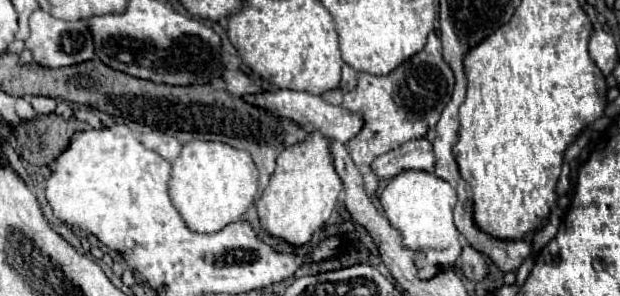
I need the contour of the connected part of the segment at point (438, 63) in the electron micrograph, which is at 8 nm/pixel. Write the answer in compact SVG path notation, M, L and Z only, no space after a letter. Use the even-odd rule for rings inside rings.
M435 33L427 37L427 45L423 47L423 51L403 61L391 73L387 75L357 73L357 77L359 83L353 91L345 93L343 107L349 109L351 113L357 113L363 119L363 127L355 137L351 137L345 143L345 147L365 179L365 191L373 195L379 183L379 177L371 169L375 157L411 139L425 137L425 133L437 125L443 107L451 101L455 79L451 67L445 63L441 55L441 41Z

